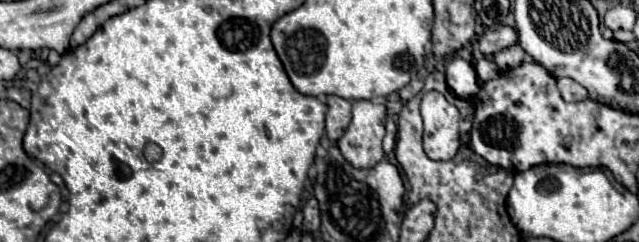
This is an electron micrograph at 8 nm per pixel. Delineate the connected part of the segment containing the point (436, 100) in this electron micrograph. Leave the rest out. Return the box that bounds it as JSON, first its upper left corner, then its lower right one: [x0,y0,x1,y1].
[420,92,458,162]

